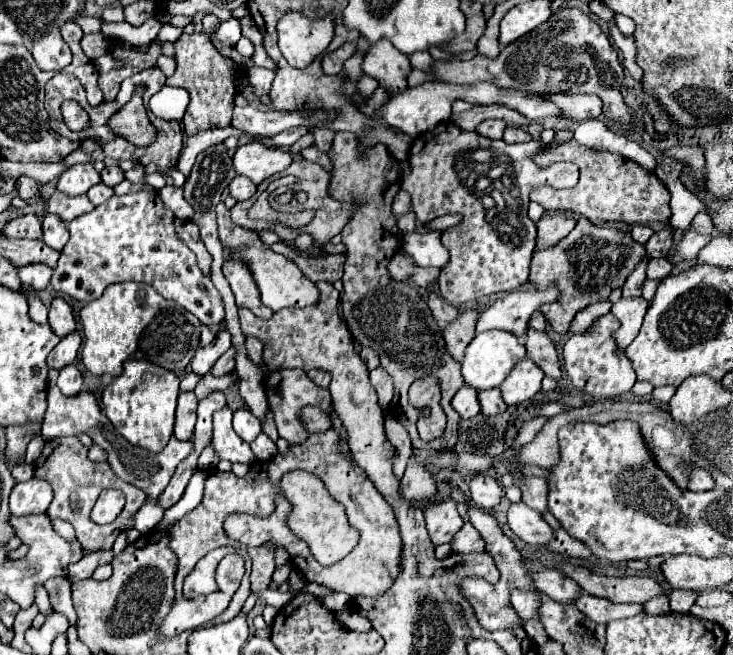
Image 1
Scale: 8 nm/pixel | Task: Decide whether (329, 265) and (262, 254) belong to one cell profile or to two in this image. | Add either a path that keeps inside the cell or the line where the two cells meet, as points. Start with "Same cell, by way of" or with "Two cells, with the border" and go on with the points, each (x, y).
Two cells, with the border (271, 246), (275, 252), (283, 254), (283, 256), (295, 262), (301, 269), (301, 272), (315, 283)

